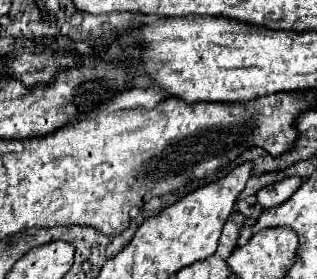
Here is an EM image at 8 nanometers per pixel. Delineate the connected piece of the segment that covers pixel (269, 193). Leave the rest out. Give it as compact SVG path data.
M287 177L283 181L279 181L279 183L273 183L269 187L263 187L257 193L257 199L267 209L269 207L277 207L283 201L287 201L299 187L301 187L301 177Z

